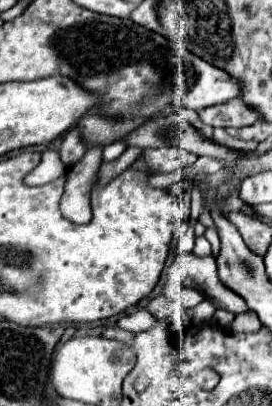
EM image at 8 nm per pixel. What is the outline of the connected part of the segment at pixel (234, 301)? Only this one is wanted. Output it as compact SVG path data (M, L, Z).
M192 253L178 255L168 269L168 279L170 283L200 291L216 309L226 309L234 315L246 313L246 301L218 279L214 263L214 257L194 257Z

